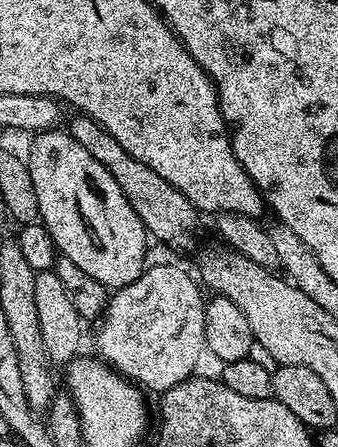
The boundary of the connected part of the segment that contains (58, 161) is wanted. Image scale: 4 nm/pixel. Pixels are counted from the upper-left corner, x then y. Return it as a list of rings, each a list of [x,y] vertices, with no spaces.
[[[54,128],[38,133],[29,146],[27,161],[31,180],[35,183],[35,197],[39,199],[39,222],[53,238],[60,257],[83,268],[87,276],[95,276],[106,288],[120,288],[134,282],[147,268],[145,262],[145,225],[135,216],[135,208],[127,204],[127,196],[115,184],[115,176],[82,148],[64,129]]]

